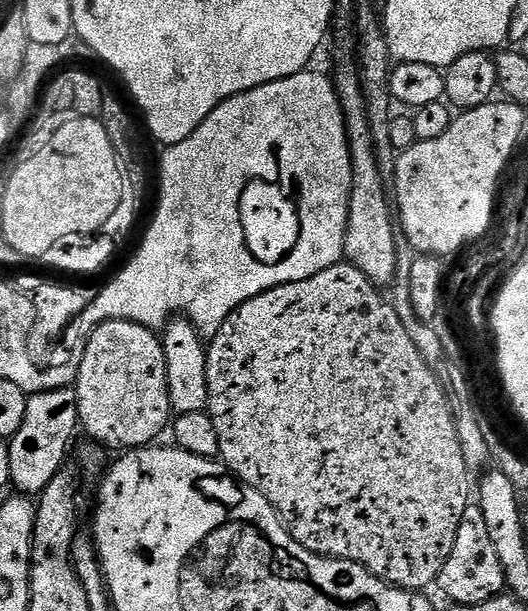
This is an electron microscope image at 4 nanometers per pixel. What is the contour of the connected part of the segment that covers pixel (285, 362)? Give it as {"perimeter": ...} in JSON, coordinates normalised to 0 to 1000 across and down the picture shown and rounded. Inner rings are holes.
{"perimeter":[[[642,430],[591,450],[591,457],[532,466],[470,489],[453,506],[439,509],[439,516],[432,516],[432,522],[417,535],[413,547],[396,560],[390,573],[390,612],[394,614],[394,653],[398,655],[394,674],[402,692],[409,692],[409,714],[417,717],[417,748],[426,766],[456,792],[492,804],[492,810],[500,810],[500,817],[515,823],[515,830],[534,848],[536,859],[557,877],[561,889],[568,889],[583,902],[604,905],[608,912],[642,912],[648,918],[670,918],[676,925],[688,925],[705,941],[712,941],[737,957],[750,959],[752,964],[807,967],[813,957],[820,959],[828,953],[841,921],[848,921],[848,908],[856,908],[856,889],[864,884],[864,867],[871,864],[871,849],[879,836],[894,825],[894,787],[890,794],[894,776],[879,758],[879,738],[871,738],[871,718],[864,712],[860,697],[860,674],[852,671],[852,656],[845,650],[845,642],[837,638],[830,615],[811,601],[811,594],[803,594],[795,574],[788,574],[788,561],[780,561],[773,542],[765,542],[765,529],[758,529],[758,516],[750,516],[750,509],[727,484],[725,475],[706,466],[689,450],[689,444],[682,444],[661,430]]]}

